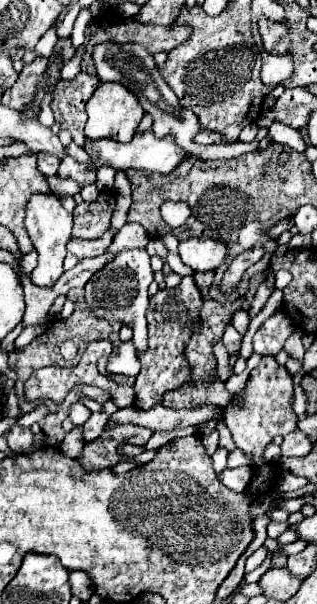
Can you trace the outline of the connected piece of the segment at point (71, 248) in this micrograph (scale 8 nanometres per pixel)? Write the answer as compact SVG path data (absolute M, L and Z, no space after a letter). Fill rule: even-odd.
M106 230L100 238L96 240L80 240L80 238L70 238L68 240L68 252L74 254L78 260L82 258L94 258L94 256L100 256L106 252L106 248L110 246L114 238L114 230Z

